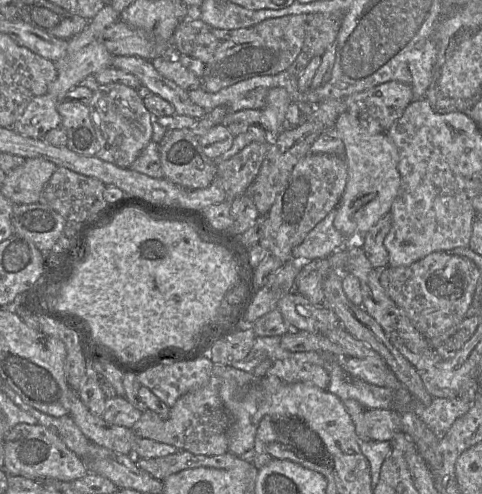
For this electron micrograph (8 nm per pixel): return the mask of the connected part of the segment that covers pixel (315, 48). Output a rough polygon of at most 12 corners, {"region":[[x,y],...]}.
{"region":[[342,11],[306,15],[304,43],[287,69],[298,79],[336,41]]}

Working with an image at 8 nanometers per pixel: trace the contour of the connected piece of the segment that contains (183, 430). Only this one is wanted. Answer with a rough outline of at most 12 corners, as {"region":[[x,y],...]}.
{"region":[[214,364],[208,383],[181,396],[167,419],[148,409],[137,437],[196,455],[228,452],[222,380],[239,395],[259,380]]}

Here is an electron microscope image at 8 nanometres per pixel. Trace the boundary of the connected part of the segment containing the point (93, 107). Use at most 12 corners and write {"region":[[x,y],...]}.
{"region":[[99,85],[88,104],[96,157],[129,168],[154,117],[135,88]]}

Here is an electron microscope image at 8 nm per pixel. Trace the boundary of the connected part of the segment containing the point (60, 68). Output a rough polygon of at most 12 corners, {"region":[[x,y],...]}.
{"region":[[110,3],[67,41],[47,91],[57,101],[110,67],[103,32],[120,19]]}

